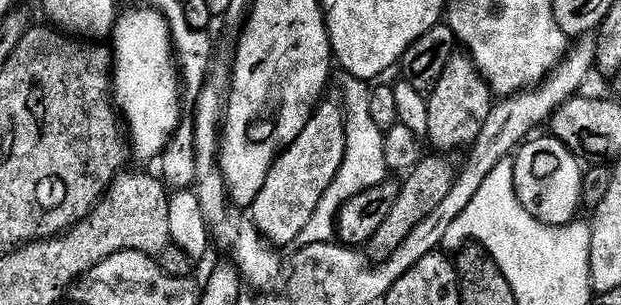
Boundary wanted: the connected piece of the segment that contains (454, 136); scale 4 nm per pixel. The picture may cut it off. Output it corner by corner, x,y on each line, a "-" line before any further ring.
457,53
453,58
447,61
439,81
435,84
427,95
426,105
426,132
429,137
429,143
434,152
437,153
457,153
468,145
471,145
479,137
483,121
487,121
489,110
495,105
494,96
491,94
489,84
480,73
477,72
477,66
469,58
468,54

